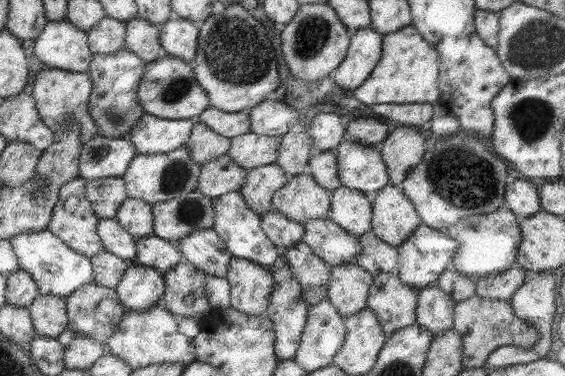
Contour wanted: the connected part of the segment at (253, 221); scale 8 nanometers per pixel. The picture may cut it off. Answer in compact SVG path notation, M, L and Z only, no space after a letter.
M239 191L224 193L214 199L212 231L224 241L232 257L256 262L265 270L272 270L278 257L278 249L264 236L260 228L260 216L254 213L243 200Z

